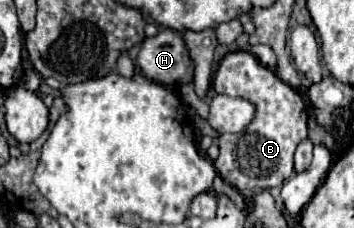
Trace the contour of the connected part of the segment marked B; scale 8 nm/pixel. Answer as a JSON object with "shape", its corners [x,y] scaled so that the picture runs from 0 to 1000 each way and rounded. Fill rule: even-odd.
{"shape":[[[661,224],[627,259],[616,320],[605,338],[605,390],[616,408],[650,417],[650,425],[689,425],[723,461],[723,513],[689,575],[678,575],[667,592],[638,592],[638,601],[627,592],[621,689],[605,706],[616,768],[638,803],[661,811],[678,846],[706,846],[723,829],[763,829],[763,820],[797,811],[831,759],[831,697],[825,689],[831,689],[842,627],[870,601],[870,557],[864,557],[870,478],[864,478],[859,434],[819,373],[791,355],[774,311],[751,303],[706,224]]]}

